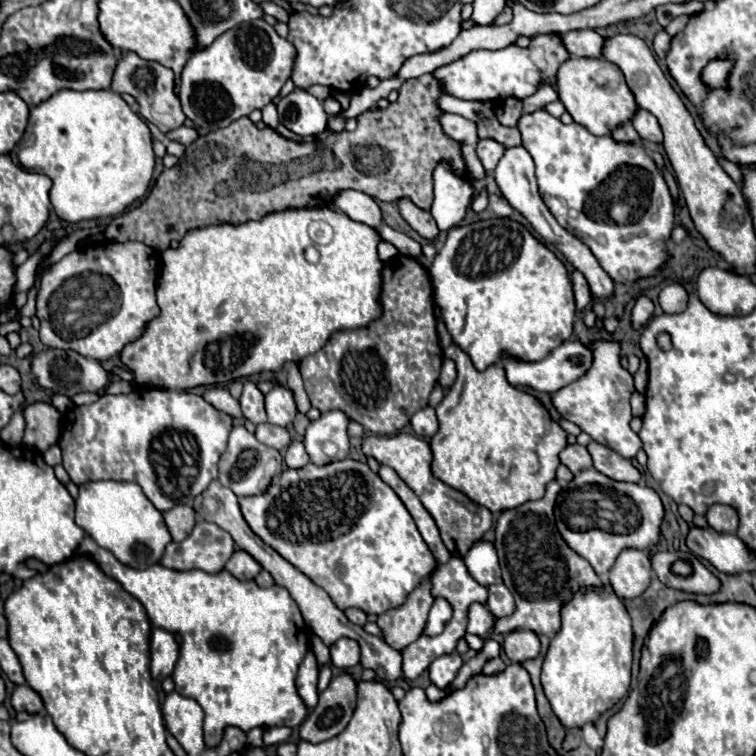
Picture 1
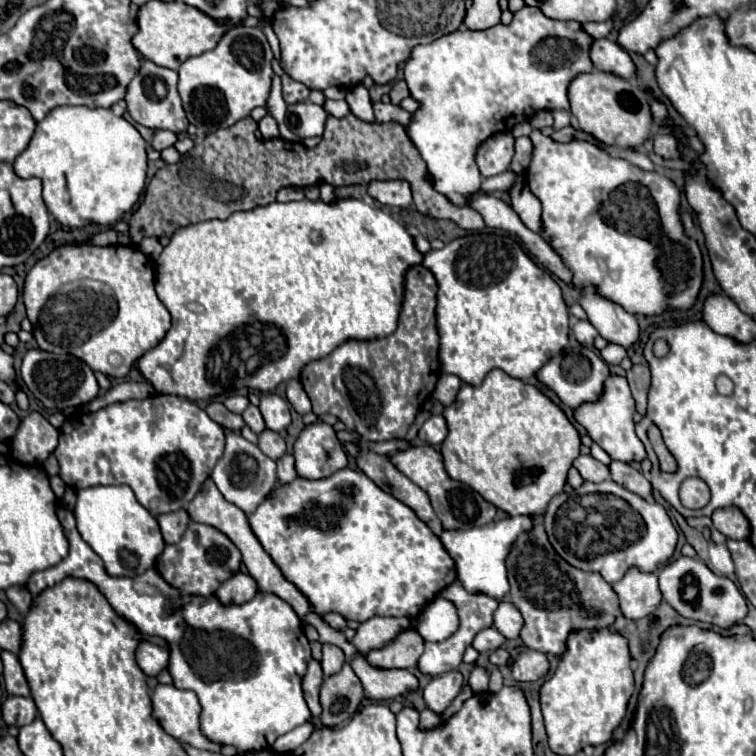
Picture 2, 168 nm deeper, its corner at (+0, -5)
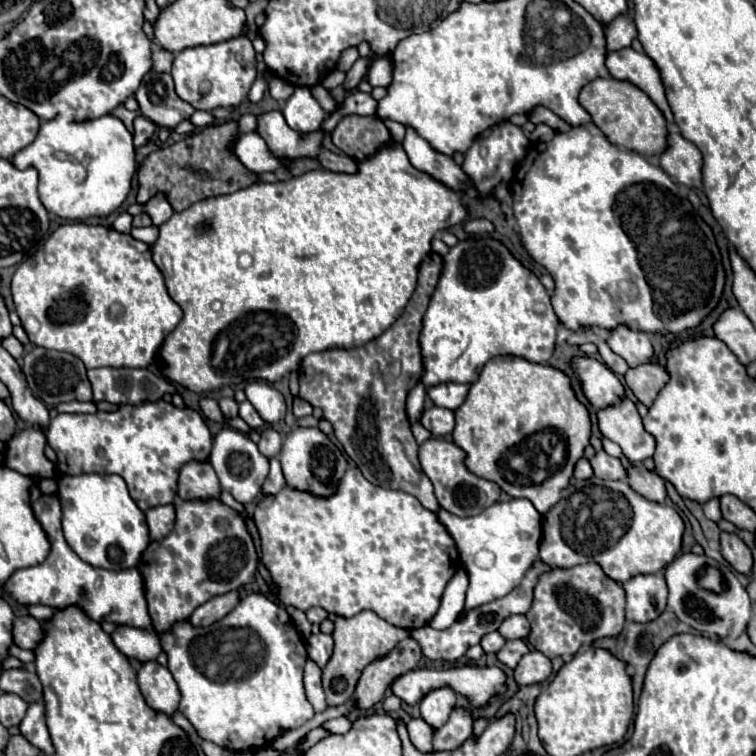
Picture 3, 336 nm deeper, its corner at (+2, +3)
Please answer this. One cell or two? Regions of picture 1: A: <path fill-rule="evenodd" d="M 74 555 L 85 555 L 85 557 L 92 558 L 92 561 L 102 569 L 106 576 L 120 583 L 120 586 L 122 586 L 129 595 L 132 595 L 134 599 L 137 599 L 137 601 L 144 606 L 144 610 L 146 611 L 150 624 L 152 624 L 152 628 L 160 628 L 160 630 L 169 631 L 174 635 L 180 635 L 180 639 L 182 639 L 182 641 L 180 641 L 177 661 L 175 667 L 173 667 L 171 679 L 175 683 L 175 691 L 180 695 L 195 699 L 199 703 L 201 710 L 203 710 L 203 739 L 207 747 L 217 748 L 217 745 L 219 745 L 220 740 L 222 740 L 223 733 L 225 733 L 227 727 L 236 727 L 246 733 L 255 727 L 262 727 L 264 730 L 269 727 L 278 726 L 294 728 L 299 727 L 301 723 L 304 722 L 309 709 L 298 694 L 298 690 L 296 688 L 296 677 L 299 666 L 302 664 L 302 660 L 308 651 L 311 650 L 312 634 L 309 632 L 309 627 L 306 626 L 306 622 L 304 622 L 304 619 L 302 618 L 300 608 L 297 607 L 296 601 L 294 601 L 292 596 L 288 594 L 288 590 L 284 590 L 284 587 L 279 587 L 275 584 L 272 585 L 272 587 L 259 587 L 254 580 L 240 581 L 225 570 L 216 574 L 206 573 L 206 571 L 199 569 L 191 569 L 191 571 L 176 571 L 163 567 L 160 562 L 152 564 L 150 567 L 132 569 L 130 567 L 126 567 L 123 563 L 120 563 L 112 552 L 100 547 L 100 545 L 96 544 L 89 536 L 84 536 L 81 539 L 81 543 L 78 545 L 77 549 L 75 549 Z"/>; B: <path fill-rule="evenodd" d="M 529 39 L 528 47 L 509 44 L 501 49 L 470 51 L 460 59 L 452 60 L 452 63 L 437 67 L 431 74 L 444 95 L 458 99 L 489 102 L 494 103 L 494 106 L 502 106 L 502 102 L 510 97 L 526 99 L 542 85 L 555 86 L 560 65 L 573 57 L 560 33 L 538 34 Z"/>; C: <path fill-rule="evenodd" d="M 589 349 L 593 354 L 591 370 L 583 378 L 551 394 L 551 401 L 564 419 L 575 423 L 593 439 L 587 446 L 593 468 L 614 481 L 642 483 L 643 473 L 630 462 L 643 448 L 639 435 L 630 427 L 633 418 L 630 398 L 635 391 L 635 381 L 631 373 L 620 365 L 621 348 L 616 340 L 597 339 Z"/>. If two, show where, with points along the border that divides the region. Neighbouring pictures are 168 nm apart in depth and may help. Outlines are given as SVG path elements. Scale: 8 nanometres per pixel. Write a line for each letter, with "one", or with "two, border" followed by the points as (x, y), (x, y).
A: one
B: one
C: two, border (593, 440), (615, 450), (629, 460)

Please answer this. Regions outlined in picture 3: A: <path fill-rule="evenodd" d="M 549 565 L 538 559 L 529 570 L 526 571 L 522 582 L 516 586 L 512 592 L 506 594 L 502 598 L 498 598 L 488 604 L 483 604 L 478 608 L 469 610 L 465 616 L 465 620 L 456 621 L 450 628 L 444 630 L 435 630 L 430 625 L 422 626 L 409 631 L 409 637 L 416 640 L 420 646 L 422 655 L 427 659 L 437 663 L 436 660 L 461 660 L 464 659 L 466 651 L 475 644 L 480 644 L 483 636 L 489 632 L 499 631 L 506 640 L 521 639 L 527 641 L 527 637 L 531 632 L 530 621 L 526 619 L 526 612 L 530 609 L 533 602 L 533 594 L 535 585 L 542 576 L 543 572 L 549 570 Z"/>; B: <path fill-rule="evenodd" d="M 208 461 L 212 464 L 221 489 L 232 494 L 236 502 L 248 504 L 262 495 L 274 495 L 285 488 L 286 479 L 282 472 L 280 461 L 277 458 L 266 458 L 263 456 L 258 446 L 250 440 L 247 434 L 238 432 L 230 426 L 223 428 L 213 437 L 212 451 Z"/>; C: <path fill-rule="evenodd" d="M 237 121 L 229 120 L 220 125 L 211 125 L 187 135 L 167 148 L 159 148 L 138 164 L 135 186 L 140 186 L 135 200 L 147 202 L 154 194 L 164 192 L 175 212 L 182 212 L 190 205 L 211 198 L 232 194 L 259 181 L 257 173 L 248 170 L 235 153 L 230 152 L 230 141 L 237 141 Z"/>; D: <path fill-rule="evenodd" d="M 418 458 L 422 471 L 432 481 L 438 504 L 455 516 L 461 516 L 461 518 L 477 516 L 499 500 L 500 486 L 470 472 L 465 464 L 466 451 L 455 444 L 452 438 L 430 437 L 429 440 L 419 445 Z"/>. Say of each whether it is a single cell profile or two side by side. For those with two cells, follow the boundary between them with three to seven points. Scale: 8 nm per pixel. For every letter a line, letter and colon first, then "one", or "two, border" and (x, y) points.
A: two, border (524, 615), (516, 613), (506, 617), (499, 625), (499, 630)
B: two, border (269, 459), (268, 473), (261, 485), (260, 492), (262, 494)
C: one
D: one

